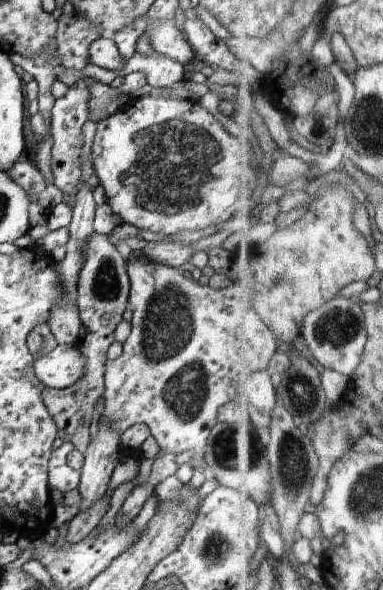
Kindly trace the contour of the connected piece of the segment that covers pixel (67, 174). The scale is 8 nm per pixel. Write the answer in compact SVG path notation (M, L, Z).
M85 78L71 85L68 93L57 99L52 108L52 129L50 130L54 140L50 164L52 183L67 196L76 194L75 184L81 179L81 166L79 165L79 154L81 154L83 146L83 130L81 128L87 122L90 80L91 78Z

